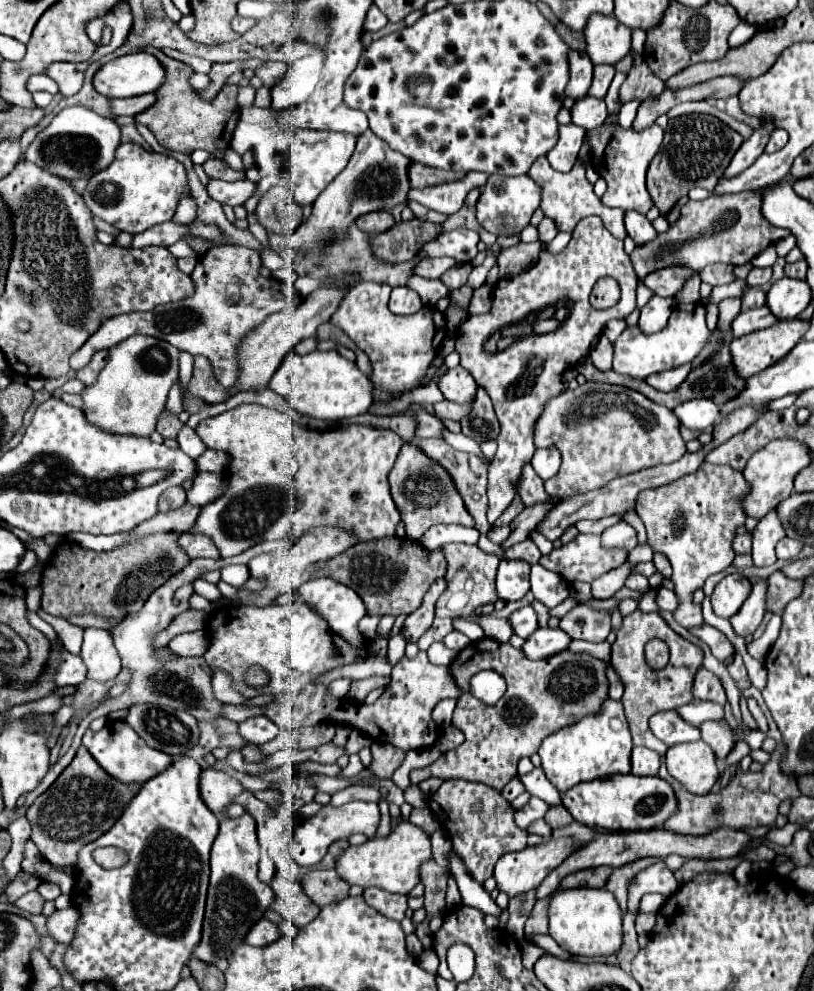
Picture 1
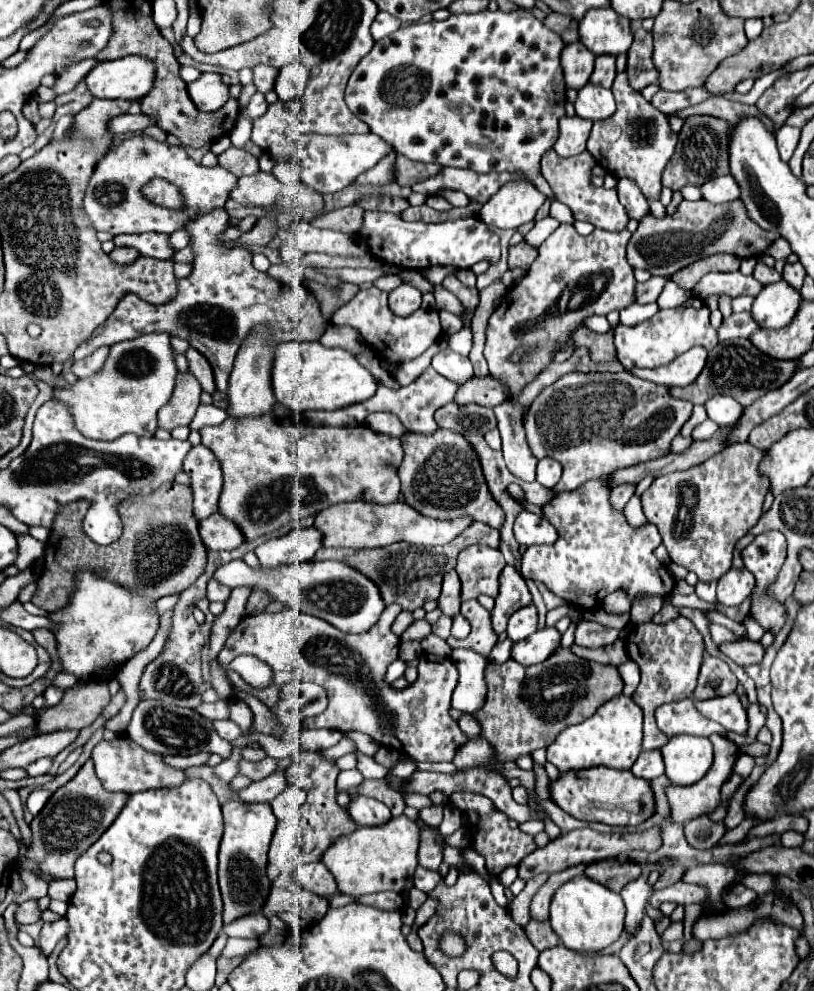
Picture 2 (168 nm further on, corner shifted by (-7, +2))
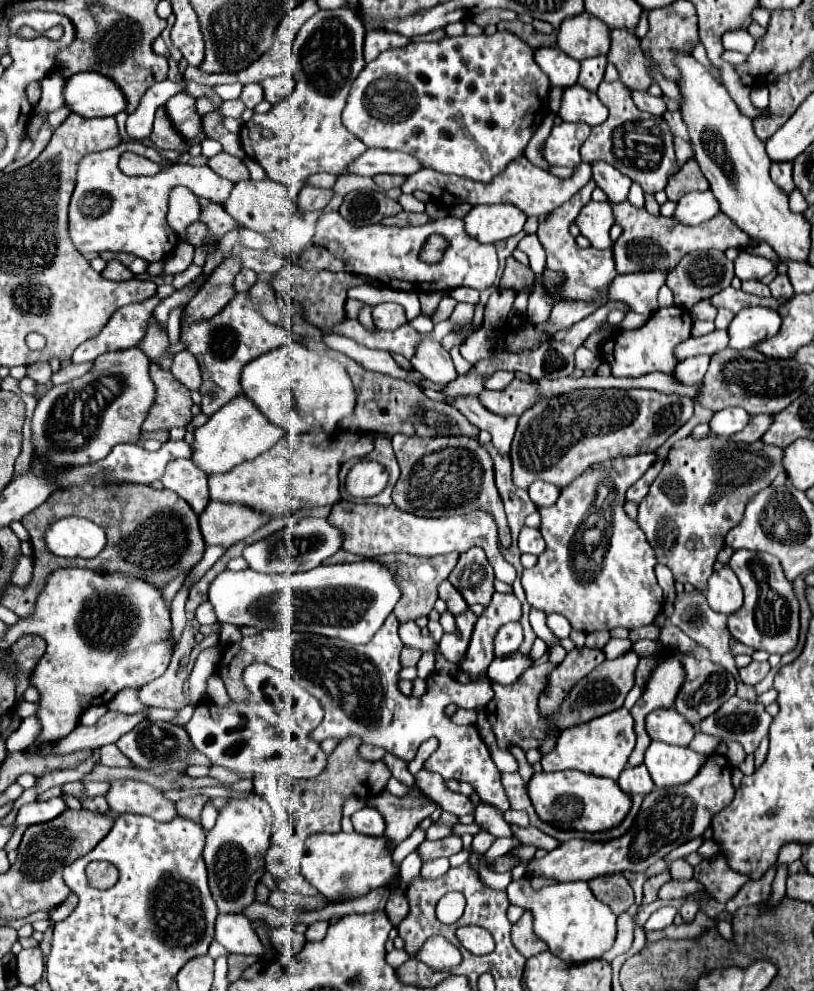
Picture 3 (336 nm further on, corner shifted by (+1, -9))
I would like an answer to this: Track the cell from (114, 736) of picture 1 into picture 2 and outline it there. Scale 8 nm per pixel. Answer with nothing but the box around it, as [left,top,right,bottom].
[92,735,186,795]

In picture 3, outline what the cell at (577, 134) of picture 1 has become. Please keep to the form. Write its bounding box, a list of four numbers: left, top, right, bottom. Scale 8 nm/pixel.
[542,122,590,168]

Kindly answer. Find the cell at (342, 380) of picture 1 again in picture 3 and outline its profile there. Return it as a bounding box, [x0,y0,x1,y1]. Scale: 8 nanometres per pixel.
[240,342,356,434]

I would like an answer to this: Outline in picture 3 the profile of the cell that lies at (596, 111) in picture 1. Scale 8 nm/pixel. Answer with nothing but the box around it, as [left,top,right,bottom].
[558,84,608,126]

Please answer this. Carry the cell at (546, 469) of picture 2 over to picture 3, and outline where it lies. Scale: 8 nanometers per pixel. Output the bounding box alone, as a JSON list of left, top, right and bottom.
[530,482,560,508]

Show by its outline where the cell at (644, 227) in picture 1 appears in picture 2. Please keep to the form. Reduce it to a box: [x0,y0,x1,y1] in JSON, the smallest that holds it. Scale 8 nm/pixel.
[618,179,650,221]

